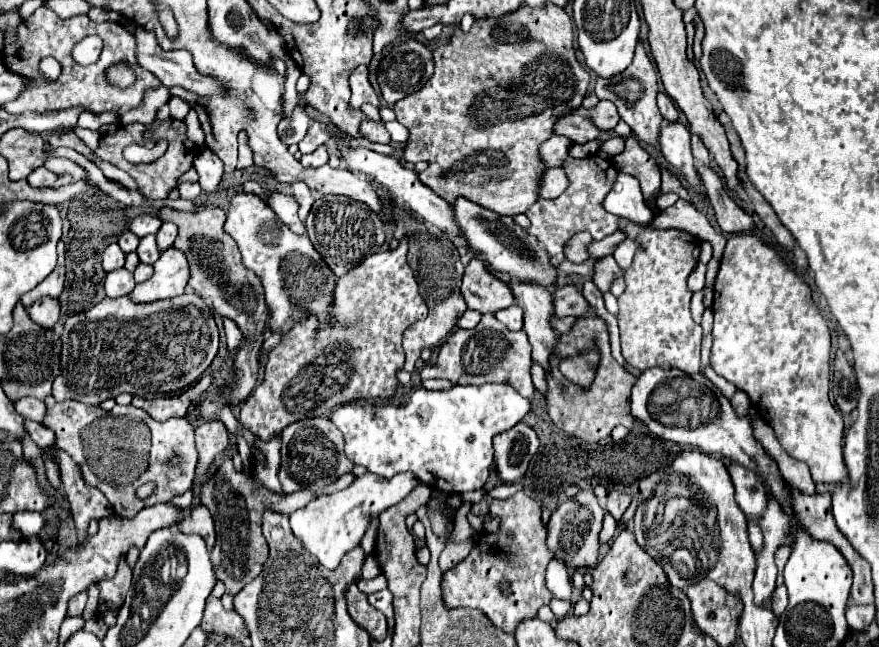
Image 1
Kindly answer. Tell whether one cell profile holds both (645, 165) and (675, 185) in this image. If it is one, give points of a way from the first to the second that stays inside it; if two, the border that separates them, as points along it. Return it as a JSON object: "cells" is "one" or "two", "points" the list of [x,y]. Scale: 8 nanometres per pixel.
{"cells":"two","points":[[658,164],[658,168],[661,172],[662,183],[662,185],[660,186],[659,194]]}

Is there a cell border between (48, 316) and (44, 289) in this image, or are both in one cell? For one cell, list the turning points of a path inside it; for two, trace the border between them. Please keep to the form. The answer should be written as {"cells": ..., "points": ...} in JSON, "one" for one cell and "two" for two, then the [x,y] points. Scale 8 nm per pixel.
{"cells":"two","points":[[27,310],[29,310],[29,307],[31,307],[31,305],[33,305],[35,301],[44,298],[58,299]]}

